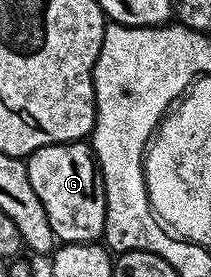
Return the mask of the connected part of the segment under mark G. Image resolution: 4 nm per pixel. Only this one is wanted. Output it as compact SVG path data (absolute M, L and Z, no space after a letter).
M70 141L63 145L39 147L27 158L27 175L31 179L31 187L35 187L35 195L39 195L39 203L43 203L43 211L47 211L47 219L51 223L54 238L61 243L93 243L105 232L105 184L101 181L101 171L97 167L97 158L92 144L85 141Z

